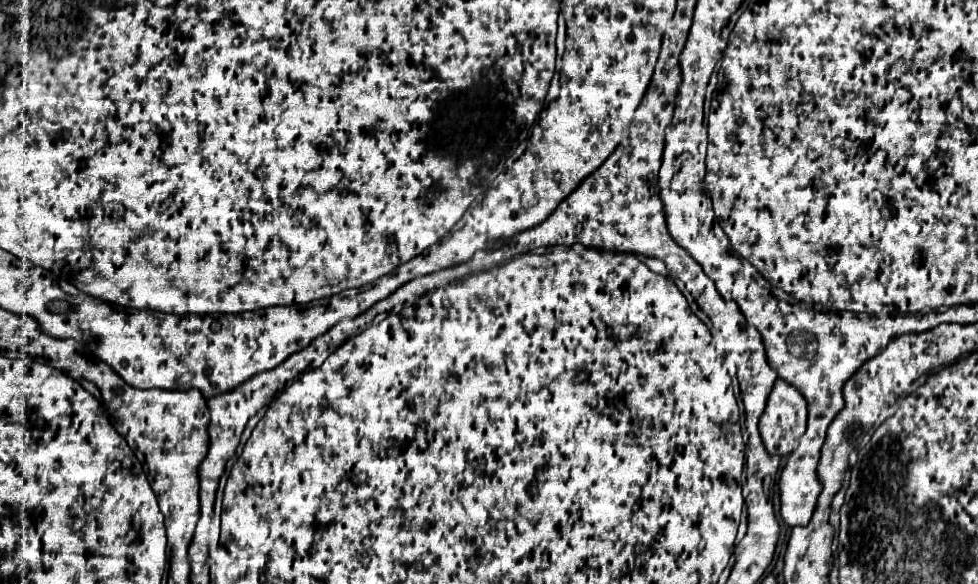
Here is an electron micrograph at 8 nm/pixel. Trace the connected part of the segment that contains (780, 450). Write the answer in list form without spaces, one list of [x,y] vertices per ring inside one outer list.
[[[777,378],[773,392],[769,394],[769,400],[767,400],[767,408],[761,416],[761,424],[759,424],[761,438],[763,438],[767,452],[777,454],[777,456],[789,456],[797,448],[799,438],[805,434],[805,422],[807,422],[807,402],[805,402],[805,398],[801,396],[801,392],[795,386]]]

